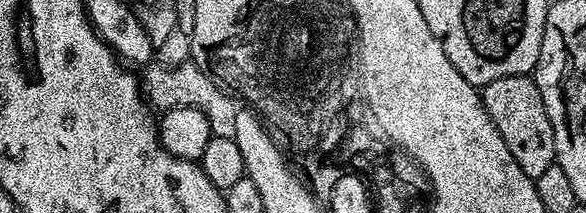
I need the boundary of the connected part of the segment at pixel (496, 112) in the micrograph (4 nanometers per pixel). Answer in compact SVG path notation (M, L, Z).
M533 76L492 79L492 83L481 86L480 92L492 123L496 123L496 131L500 131L500 139L508 143L508 151L512 151L512 159L520 163L524 175L539 177L548 166L555 164L552 123L548 111L544 111L544 99Z

